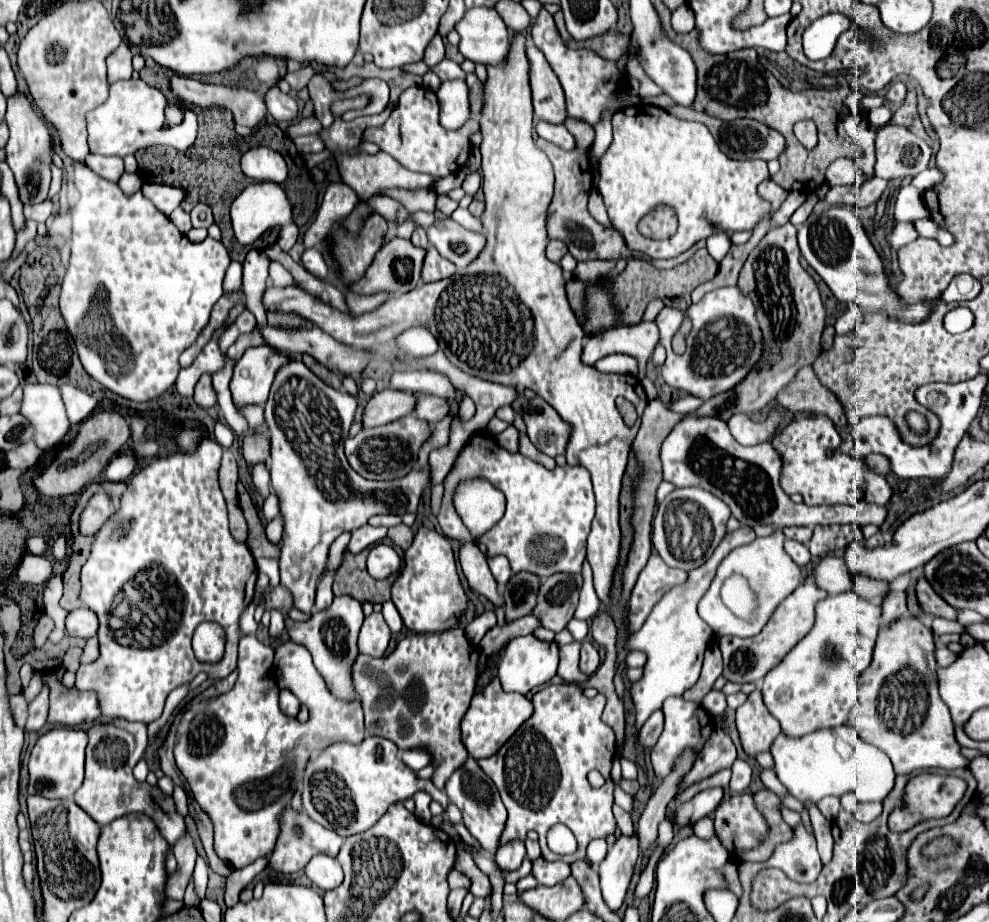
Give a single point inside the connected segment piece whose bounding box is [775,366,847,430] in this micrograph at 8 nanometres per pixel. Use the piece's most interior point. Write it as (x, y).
(805, 394)

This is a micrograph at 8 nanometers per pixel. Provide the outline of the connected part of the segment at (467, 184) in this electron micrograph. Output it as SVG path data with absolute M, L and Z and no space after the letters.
M477 172L469 174L469 176L465 178L465 182L463 182L463 190L465 190L467 194L471 194L471 196L475 196L475 192L479 190L479 186L481 186L481 176L479 176Z

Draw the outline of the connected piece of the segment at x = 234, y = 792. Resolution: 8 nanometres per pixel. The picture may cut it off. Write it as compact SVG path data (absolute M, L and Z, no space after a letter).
M243 636L241 642L239 642L239 664L237 664L237 668L239 668L239 678L237 678L237 682L235 682L235 688L233 688L231 692L227 692L227 694L221 694L221 696L219 696L217 700L213 700L205 710L197 712L197 716L195 716L193 722L191 722L189 734L187 734L187 736L181 736L179 742L177 742L177 746L175 746L175 760L177 760L177 766L179 766L179 770L183 772L185 780L189 782L189 788L191 788L195 800L199 802L199 806L209 814L209 818L211 818L213 824L215 824L215 852L221 856L221 860L229 862L233 868L243 868L243 866L251 864L253 860L271 854L271 850L275 848L275 840L277 840L277 836L279 836L279 832L281 832L281 814L283 814L283 810L291 804L293 794L303 788L305 766L307 766L307 762L311 760L313 752L317 754L317 750L319 750L319 752L325 750L327 746L335 744L335 740L337 740L337 742L361 744L361 740L365 740L365 724L361 703L358 700L341 702L341 700L337 700L335 696L331 696L331 692L329 692L327 686L325 686L323 676L317 672L317 668L315 668L313 662L311 662L311 654L309 654L303 646L293 644L291 640L287 640L287 642L283 642L283 644L279 644L279 646L275 648L275 678L277 678L279 688L289 688L289 690L299 698L299 702L303 702L303 704L309 708L309 719L307 722L299 722L297 718L291 718L291 716L281 714L281 710L279 710L279 706L277 706L277 684L275 684L275 678L273 678L273 676L267 676L269 670L273 668L273 648L271 648L271 646L261 644L255 636Z

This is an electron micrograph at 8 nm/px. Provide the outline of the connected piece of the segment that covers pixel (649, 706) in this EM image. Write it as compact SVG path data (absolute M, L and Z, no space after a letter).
M741 526L739 530L725 534L721 544L715 548L713 556L703 566L691 570L689 578L683 584L673 586L659 600L659 604L651 610L651 614L647 616L641 630L637 630L625 642L625 648L643 650L647 654L647 664L643 668L645 670L643 678L639 682L633 682L633 688L631 688L631 698L633 698L635 710L637 710L637 728L641 728L643 722L655 710L661 708L665 698L681 696L685 690L689 690L689 688L693 688L697 684L699 674L701 674L701 664L703 664L701 656L703 656L703 652L709 648L709 644L713 640L713 630L699 618L697 604L699 604L701 596L707 592L707 588L711 586L711 582L715 578L715 570L721 564L721 560L733 548L749 544L753 540L755 540L755 530L751 526Z

